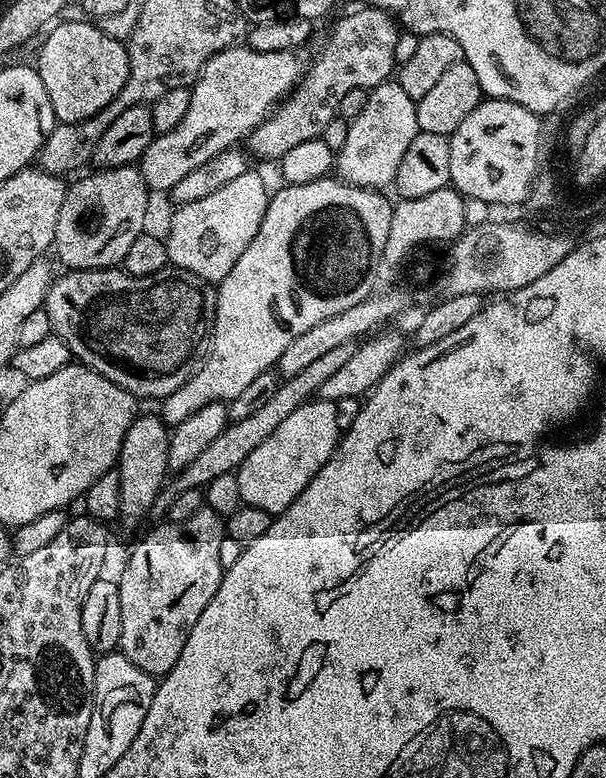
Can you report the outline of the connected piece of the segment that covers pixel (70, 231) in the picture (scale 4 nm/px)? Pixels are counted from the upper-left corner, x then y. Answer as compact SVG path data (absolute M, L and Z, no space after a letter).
M129 166L127 168L100 168L99 170L95 171L96 172L90 173L89 176L81 175L79 178L76 178L76 179L81 178L81 180L76 180L73 182L73 184L69 183L67 185L68 193L66 194L66 198L62 202L62 210L58 210L58 230L56 231L56 242L54 245L54 253L56 252L57 258L60 259L61 262L65 264L63 267L68 270L90 270L91 268L115 268L117 266L123 265L124 259L126 258L126 250L130 250L130 246L132 245L132 243L134 243L134 238L138 238L140 236L140 233L145 231L146 228L146 224L144 224L144 215L146 215L148 212L148 197L150 197L150 191L146 182L141 176L139 167Z

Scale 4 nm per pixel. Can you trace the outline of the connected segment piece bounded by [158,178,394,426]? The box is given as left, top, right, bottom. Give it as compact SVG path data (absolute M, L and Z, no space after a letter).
M339 178L306 182L306 186L284 184L277 192L275 189L271 193L266 206L266 214L262 218L262 226L258 226L258 234L254 234L254 242L250 242L250 246L246 246L242 258L238 258L238 262L234 262L234 270L230 270L230 274L226 274L226 278L220 281L215 289L216 316L212 322L210 347L207 349L202 363L180 388L174 390L169 396L165 396L159 405L161 408L158 409L158 412L165 424L169 426L181 424L186 418L190 418L190 414L194 414L194 410L202 410L202 406L230 402L234 398L238 398L238 394L242 394L242 390L246 390L246 386L250 386L250 382L254 382L254 378L258 378L258 374L275 369L279 365L286 346L290 346L290 342L294 342L294 338L298 338L298 334L306 334L306 330L310 330L310 326L318 326L318 322L326 322L326 318L330 318L334 314L342 314L346 310L350 310L350 306L358 306L358 302L362 302L377 291L376 279L380 276L380 264L382 265L384 260L386 238L390 238L390 218L394 207L393 201L388 201L384 195L383 191L374 188L356 188Z

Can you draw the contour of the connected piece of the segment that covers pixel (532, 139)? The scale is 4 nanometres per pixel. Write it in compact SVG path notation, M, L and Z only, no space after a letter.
M481 99L466 122L451 134L451 187L469 201L523 205L531 194L528 176L532 176L532 160L536 160L536 143L538 130L530 110L509 100Z

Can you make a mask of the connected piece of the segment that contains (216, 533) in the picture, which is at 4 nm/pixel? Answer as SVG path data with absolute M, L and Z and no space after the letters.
M202 507L198 510L198 514L186 518L186 522L164 522L161 528L156 528L132 553L128 556L128 561L124 564L124 573L118 576L120 586L120 597L122 598L122 638L120 639L120 647L118 651L126 658L130 658L130 662L134 662L134 666L138 666L138 670L146 670L146 674L150 674L153 678L163 678L174 666L174 662L178 662L178 654L182 654L182 646L186 646L186 638L190 638L190 630L194 630L194 622L198 622L202 610L206 610L206 606L210 606L210 598L214 598L214 594L220 585L220 579L223 578L226 569L222 566L222 562L218 562L218 553L222 551L222 538L226 534L226 524L218 513L210 510L208 507Z

